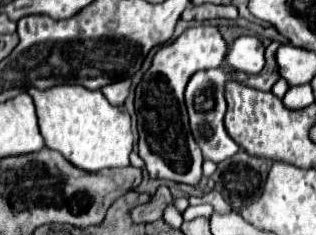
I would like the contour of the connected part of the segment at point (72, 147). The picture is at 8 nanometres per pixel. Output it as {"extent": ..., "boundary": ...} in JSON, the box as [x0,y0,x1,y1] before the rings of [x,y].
{"extent":[29,86,133,170],"boundary":[[[55,86],[49,90],[29,90],[37,106],[39,128],[47,148],[61,152],[73,166],[81,170],[103,170],[129,166],[129,154],[133,152],[131,116],[125,106],[111,106],[99,90],[87,90],[83,86]]]}

